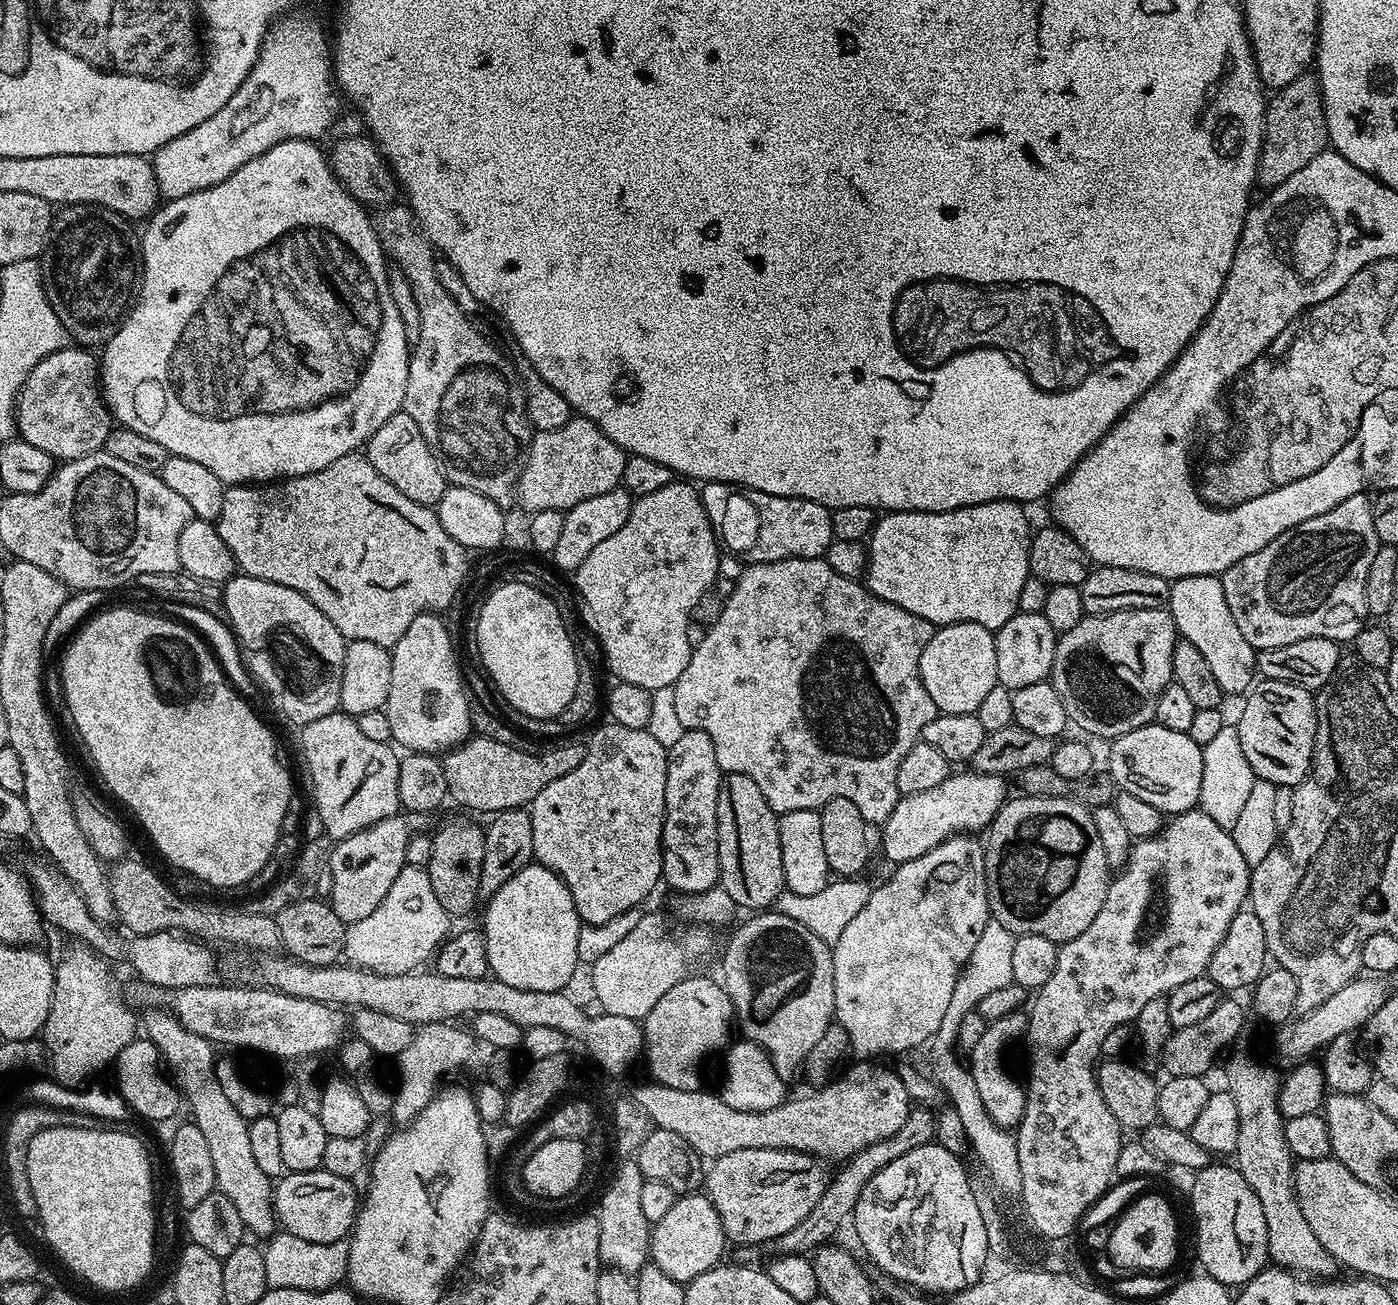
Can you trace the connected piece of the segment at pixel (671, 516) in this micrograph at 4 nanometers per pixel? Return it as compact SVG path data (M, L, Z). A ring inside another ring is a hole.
M673 479L671 484L662 486L662 490L654 490L654 494L637 496L633 499L630 518L618 529L611 538L606 538L591 552L578 566L574 574L576 580L576 592L584 599L584 608L588 613L584 616L584 624L596 635L600 648L604 651L604 660L608 663L610 671L616 675L615 679L622 684L642 686L649 692L657 692L659 688L670 688L676 683L676 679L686 670L686 662L690 662L694 647L693 637L688 637L688 623L692 620L692 611L700 604L700 599L712 588L716 575L720 572L721 545L718 543L716 531L712 528L710 518L704 509L704 503L700 497L700 488L695 483L685 482L683 479Z

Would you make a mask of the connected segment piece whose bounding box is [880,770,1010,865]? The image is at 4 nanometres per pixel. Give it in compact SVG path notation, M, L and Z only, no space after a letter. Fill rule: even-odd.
M956 770L938 786L933 786L931 790L925 790L923 794L910 794L901 796L899 802L894 806L890 818L886 818L882 825L884 833L880 836L880 844L884 847L884 856L892 860L893 865L905 864L914 858L922 858L934 846L941 844L943 840L950 839L957 834L976 834L987 829L992 820L998 814L998 810L1003 806L1004 801L1009 799L1010 791L1006 785L1005 777L986 774L975 770Z

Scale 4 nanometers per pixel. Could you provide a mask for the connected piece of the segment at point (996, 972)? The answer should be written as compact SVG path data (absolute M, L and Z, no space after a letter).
M989 919L982 937L971 951L966 966L960 972L955 983L953 997L946 1006L945 1017L938 1030L928 1039L927 1075L935 1082L937 1089L948 1095L947 1103L958 1110L958 1118L962 1118L962 1127L966 1129L971 1155L976 1155L978 1163L984 1167L988 1180L1000 1192L1019 1193L1022 1182L1022 1170L1018 1170L1018 1146L1015 1135L1009 1129L998 1126L994 1118L982 1106L982 1097L978 1094L978 1086L974 1086L974 1078L967 1067L964 1068L956 1056L960 1026L966 1014L975 1011L982 1000L991 991L1012 983L1011 953L1014 951L1015 935L1006 930L997 920Z

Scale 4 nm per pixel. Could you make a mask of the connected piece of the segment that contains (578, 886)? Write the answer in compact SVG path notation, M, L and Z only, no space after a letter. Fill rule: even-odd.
M604 722L604 725L597 730L592 736L592 741L587 741L584 757L582 762L578 762L578 766L574 766L574 770L570 770L570 774L562 774L562 778L554 778L554 782L550 782L550 786L546 786L546 790L542 790L542 794L538 794L538 798L534 798L530 805L532 814L532 825L534 826L534 860L535 863L546 866L554 874L558 874L558 878L562 878L564 885L570 890L570 898L574 898L574 906L578 910L581 921L585 925L588 924L608 924L611 920L616 920L619 916L627 914L631 908L636 908L652 891L656 888L656 883L661 883L664 875L664 847L662 846L662 830L664 829L664 811L666 810L666 770L668 769L668 749L662 746L662 742L657 742L647 730L630 730L630 726L618 726L611 722Z

